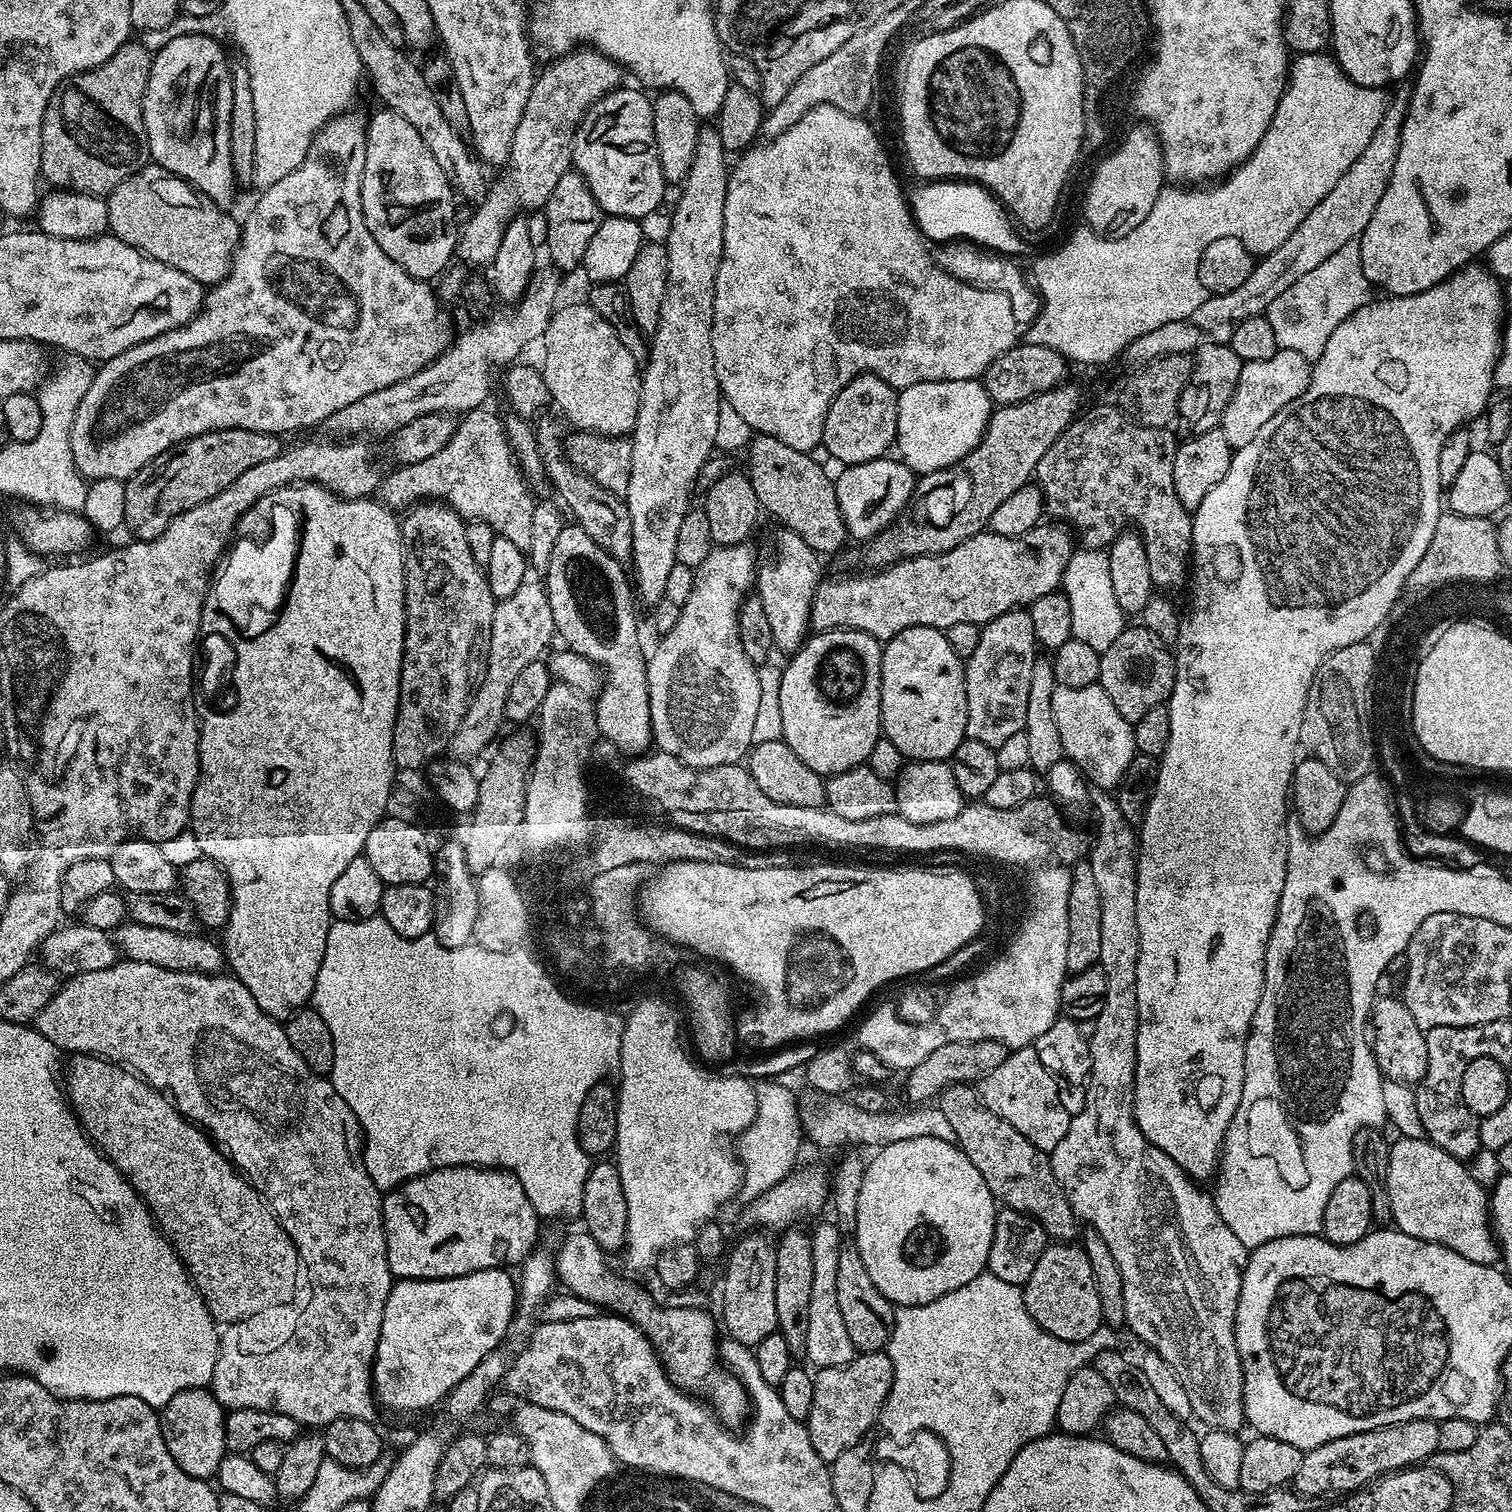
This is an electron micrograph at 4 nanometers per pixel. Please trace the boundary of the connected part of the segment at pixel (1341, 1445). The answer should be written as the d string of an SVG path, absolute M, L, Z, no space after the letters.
M1411 1420L1405 1424L1355 1432L1346 1438L1334 1438L1334 1442L1307 1449L1291 1487L1300 1495L1313 1498L1328 1496L1331 1492L1356 1492L1363 1484L1371 1485L1390 1472L1423 1465L1439 1451L1438 1423L1435 1420Z

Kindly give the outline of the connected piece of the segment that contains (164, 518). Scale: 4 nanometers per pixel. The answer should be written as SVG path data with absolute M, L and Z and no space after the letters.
M223 428L175 444L126 481L124 528L132 531L136 540L158 538L158 534L166 530L174 517L226 490L226 486L233 484L238 474L246 474L246 470L253 466L270 458L278 458L282 450L280 440L279 435L271 432Z

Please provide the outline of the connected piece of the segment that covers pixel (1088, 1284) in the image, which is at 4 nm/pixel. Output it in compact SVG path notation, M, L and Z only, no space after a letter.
M1052 1242L1044 1249L1042 1258L1038 1258L1030 1278L1022 1285L1026 1310L1030 1310L1030 1318L1046 1330L1046 1334L1054 1334L1054 1338L1062 1338L1066 1342L1082 1344L1094 1330L1102 1327L1104 1315L1102 1302L1098 1302L1098 1286L1094 1282L1094 1270L1090 1270L1090 1258L1086 1258L1083 1247L1076 1242Z

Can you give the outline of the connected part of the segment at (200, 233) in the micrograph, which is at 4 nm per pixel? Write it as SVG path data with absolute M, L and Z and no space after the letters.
M149 162L130 174L130 178L123 180L106 196L106 215L111 235L158 262L166 262L166 266L174 266L174 270L182 270L182 274L190 274L190 278L205 286L217 284L226 278L232 265L232 256L240 244L242 224L232 214L231 211L219 208L210 198L201 196L181 176L168 172L155 162Z

